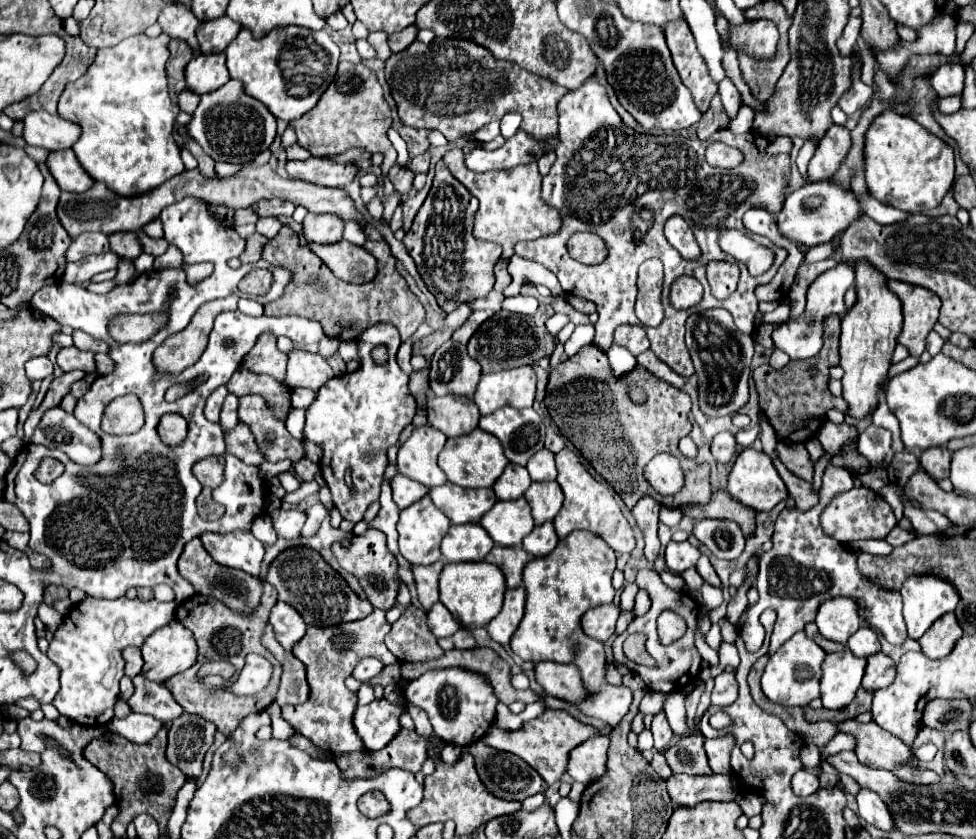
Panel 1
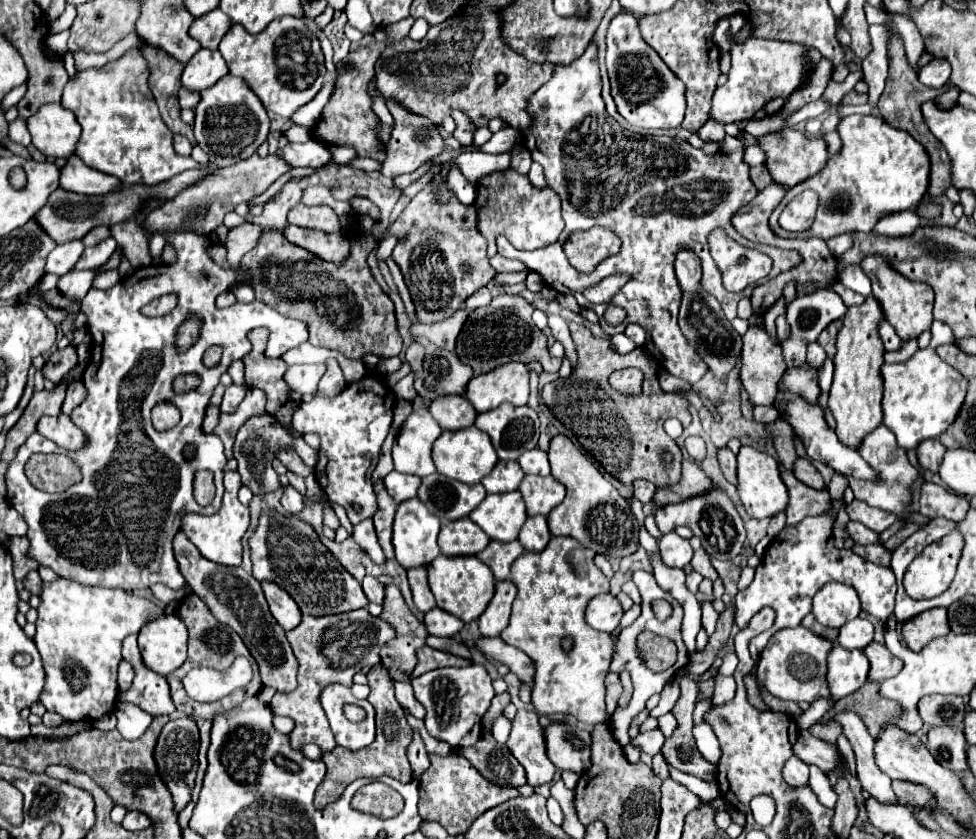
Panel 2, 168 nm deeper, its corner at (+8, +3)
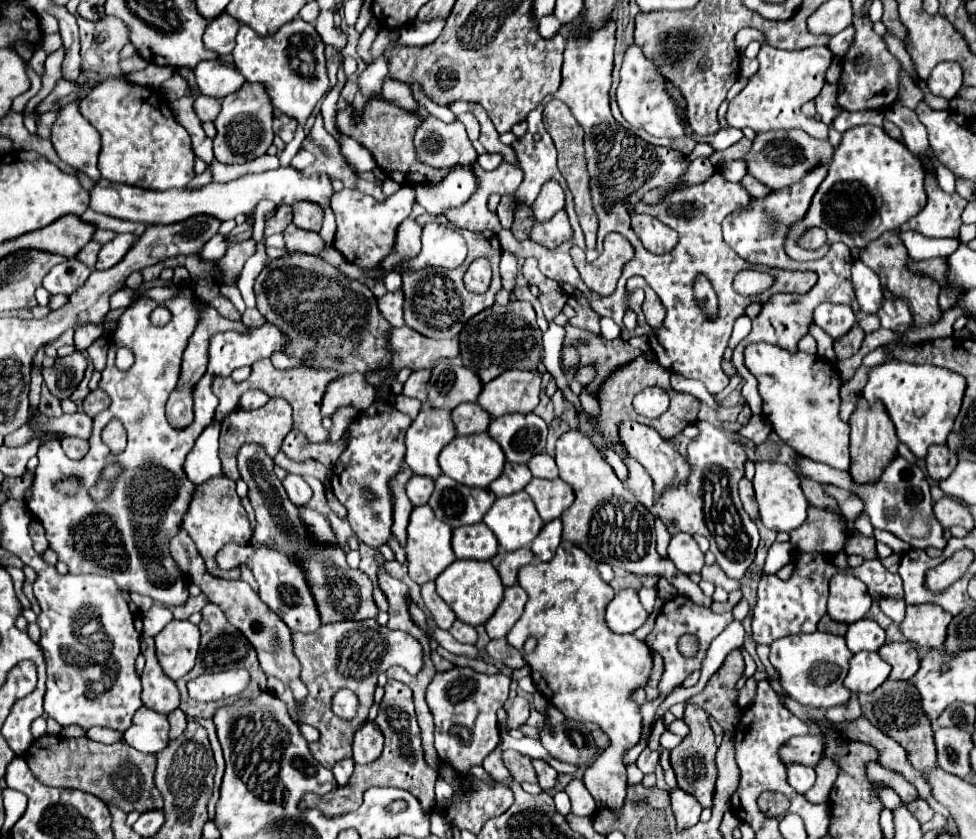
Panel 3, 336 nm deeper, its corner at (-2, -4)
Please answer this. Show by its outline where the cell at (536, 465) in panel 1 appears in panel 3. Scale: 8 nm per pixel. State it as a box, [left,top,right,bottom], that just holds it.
[528,453,558,479]

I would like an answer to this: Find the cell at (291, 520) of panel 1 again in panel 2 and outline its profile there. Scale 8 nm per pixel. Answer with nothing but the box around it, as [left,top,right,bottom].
[282,486,304,514]

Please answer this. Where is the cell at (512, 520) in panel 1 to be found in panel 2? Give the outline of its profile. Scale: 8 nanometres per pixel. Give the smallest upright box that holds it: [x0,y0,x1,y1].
[470,490,528,542]

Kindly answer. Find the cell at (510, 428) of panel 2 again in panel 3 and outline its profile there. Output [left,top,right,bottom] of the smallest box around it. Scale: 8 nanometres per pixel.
[488,413,546,463]

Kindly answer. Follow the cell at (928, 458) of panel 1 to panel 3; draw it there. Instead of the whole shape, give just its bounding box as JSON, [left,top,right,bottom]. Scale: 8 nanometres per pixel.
[926,445,958,481]

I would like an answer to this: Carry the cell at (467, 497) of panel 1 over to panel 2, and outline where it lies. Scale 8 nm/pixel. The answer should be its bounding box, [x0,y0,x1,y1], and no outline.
[418,472,486,520]

